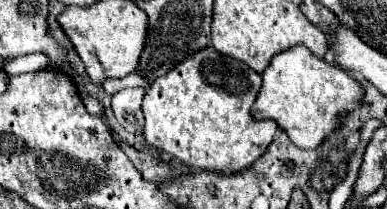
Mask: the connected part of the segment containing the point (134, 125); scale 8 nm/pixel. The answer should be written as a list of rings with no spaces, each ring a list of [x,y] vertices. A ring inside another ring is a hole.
[[[126,88],[112,96],[112,110],[116,116],[116,122],[130,134],[142,136],[144,116],[142,116],[142,98],[144,88]]]

